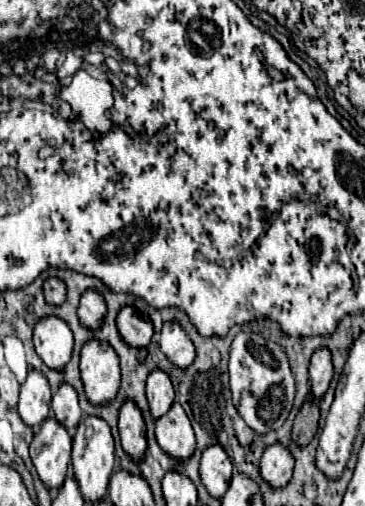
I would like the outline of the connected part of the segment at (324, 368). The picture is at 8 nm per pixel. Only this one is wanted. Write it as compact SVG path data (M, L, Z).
M317 348L311 356L311 394L321 400L325 390L329 388L329 382L333 378L333 364L331 364L331 350L329 348Z

